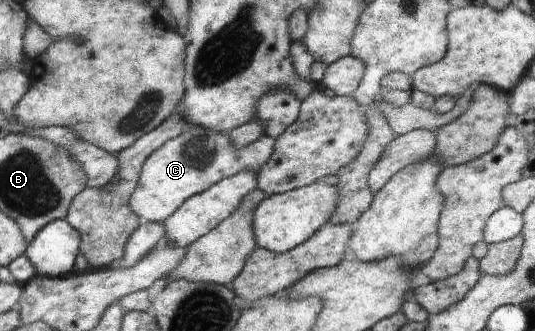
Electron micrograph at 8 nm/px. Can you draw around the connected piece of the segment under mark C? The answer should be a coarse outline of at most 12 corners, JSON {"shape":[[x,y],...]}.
{"shape":[[186,127],[146,159],[129,204],[163,223],[194,195],[258,173],[276,138],[237,147]]}

